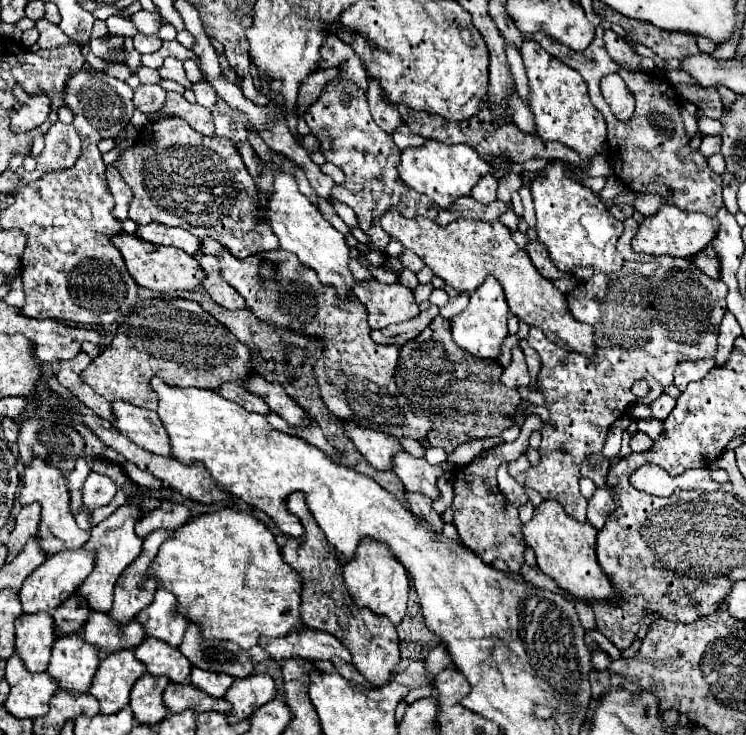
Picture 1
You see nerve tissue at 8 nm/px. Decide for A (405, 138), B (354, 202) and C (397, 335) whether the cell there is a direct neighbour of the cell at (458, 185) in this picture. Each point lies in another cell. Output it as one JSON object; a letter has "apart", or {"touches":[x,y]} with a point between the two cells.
{"A":{"touches":[415,147]},"B":{"touches":[424,193]},"C":"apart"}

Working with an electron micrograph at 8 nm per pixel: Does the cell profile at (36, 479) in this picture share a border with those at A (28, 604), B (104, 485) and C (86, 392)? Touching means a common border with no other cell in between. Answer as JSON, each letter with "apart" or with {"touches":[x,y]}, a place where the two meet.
{"A":{"touches":[65,550]},"B":{"touches":[79,526]},"C":"apart"}

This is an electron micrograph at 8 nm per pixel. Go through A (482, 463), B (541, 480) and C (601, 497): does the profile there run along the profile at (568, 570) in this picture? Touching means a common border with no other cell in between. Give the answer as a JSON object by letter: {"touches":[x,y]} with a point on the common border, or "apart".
{"A":{"touches":[522,535]},"B":{"touches":[565,511]},"C":{"touches":[593,525]}}

